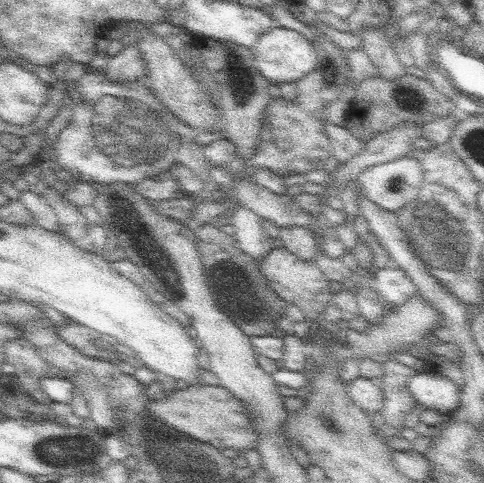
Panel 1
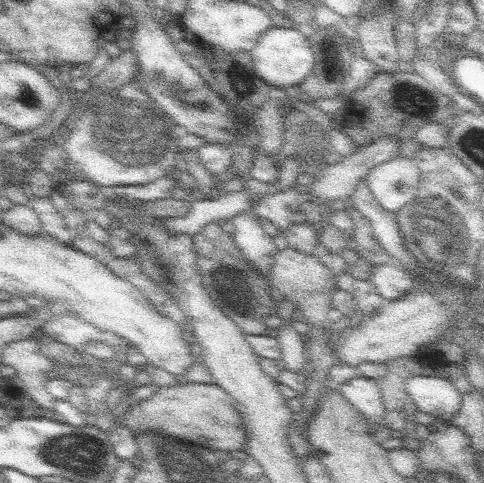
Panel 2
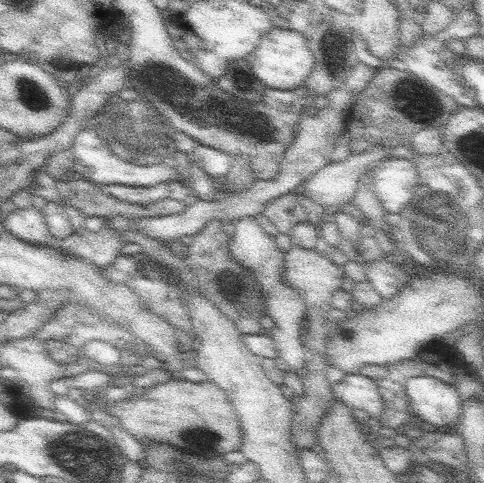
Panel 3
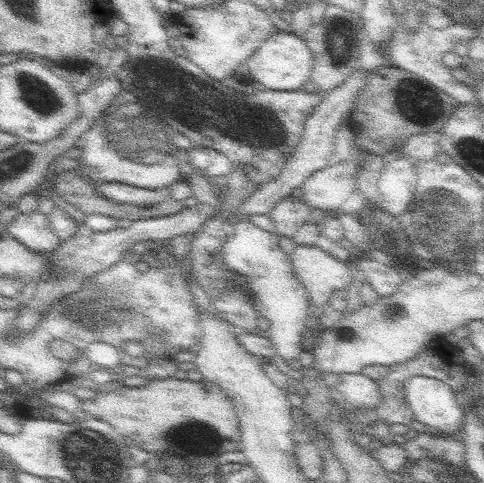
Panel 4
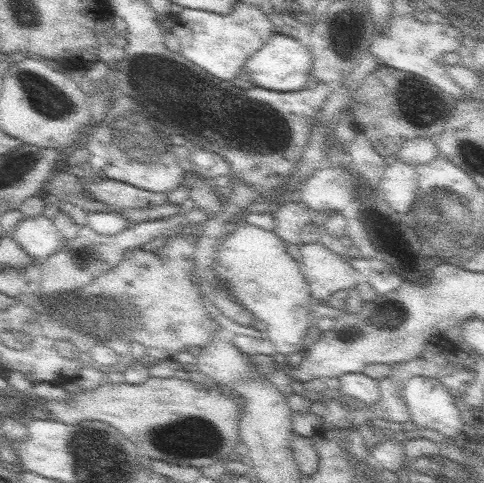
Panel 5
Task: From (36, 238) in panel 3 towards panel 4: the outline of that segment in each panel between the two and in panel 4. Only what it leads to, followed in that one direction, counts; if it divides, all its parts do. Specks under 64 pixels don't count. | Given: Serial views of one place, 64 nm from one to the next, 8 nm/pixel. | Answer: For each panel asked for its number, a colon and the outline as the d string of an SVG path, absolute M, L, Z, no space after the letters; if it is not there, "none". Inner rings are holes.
4: M39 210L33 214L17 214L9 226L7 226L9 236L17 238L19 242L23 242L29 250L33 252L55 252L55 248L59 248L61 238L51 230L47 216L41 214Z

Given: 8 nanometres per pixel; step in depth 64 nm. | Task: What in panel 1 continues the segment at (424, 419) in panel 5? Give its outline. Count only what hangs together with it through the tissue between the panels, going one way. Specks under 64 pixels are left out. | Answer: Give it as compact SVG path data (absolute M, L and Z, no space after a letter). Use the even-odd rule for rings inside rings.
M433 368L415 372L415 376L409 380L409 392L415 398L415 404L443 412L445 420L449 420L449 414L457 410L461 396L459 386L455 386L451 378L437 374Z

